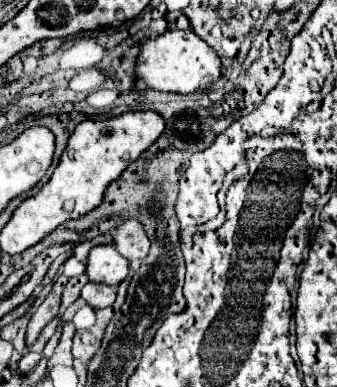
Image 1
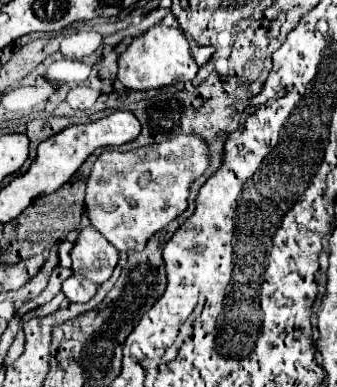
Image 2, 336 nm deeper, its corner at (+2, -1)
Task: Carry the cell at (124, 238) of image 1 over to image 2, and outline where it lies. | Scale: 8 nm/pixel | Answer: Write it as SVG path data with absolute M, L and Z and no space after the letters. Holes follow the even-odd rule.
M197 134L177 136L131 152L105 150L93 164L87 180L85 202L89 220L119 252L139 252L155 232L185 212L189 186L205 168L207 146Z

